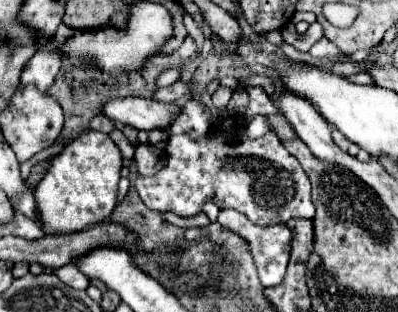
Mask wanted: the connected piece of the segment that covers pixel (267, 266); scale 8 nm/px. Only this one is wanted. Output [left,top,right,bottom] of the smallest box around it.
[217,210,291,286]

